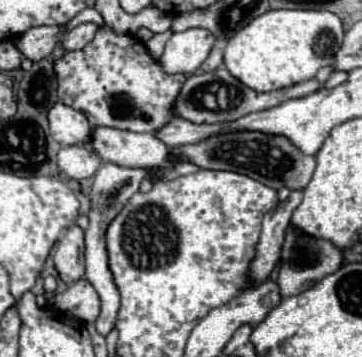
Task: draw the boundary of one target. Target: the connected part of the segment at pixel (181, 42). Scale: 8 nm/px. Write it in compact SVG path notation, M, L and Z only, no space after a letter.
M202 28L172 34L158 62L168 74L194 74L210 54L214 40L216 38Z

